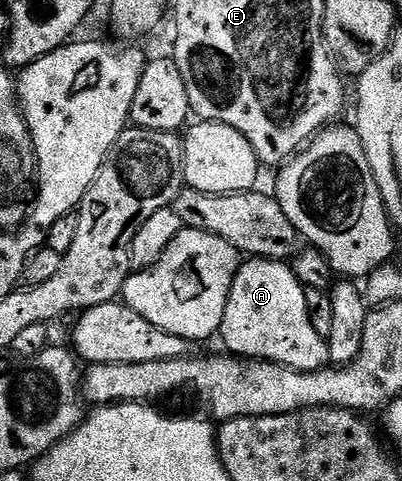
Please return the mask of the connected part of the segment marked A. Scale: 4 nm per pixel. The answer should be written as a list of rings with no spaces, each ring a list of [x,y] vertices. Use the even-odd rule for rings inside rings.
[[[250,258],[239,267],[230,287],[220,340],[226,343],[227,353],[239,358],[281,364],[298,372],[318,372],[331,363],[327,337],[316,334],[308,314],[306,288],[293,267],[280,260]]]

